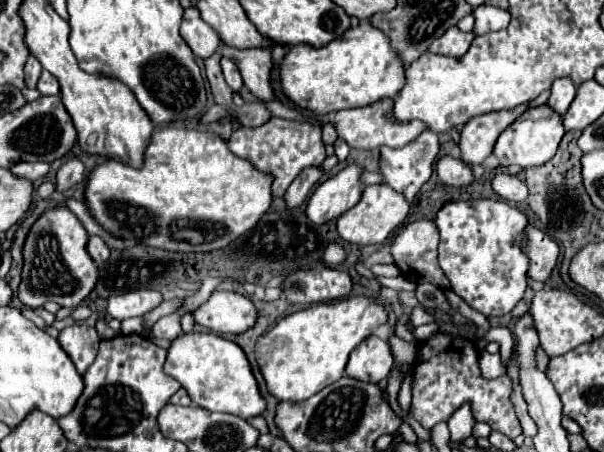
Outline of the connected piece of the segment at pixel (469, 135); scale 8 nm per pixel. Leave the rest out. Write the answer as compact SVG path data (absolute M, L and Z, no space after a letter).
M521 105L513 111L495 111L489 115L481 115L471 119L459 139L459 159L467 165L481 165L493 151L497 137L525 111L529 105Z

